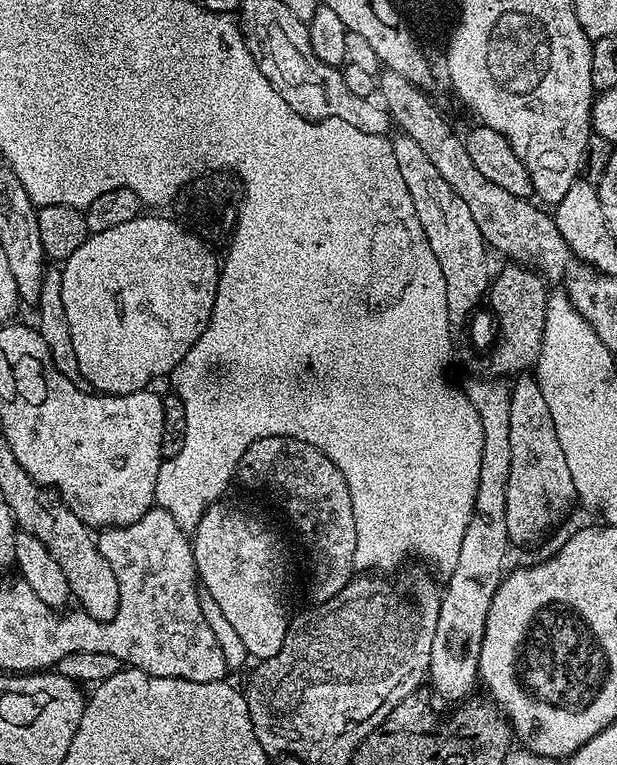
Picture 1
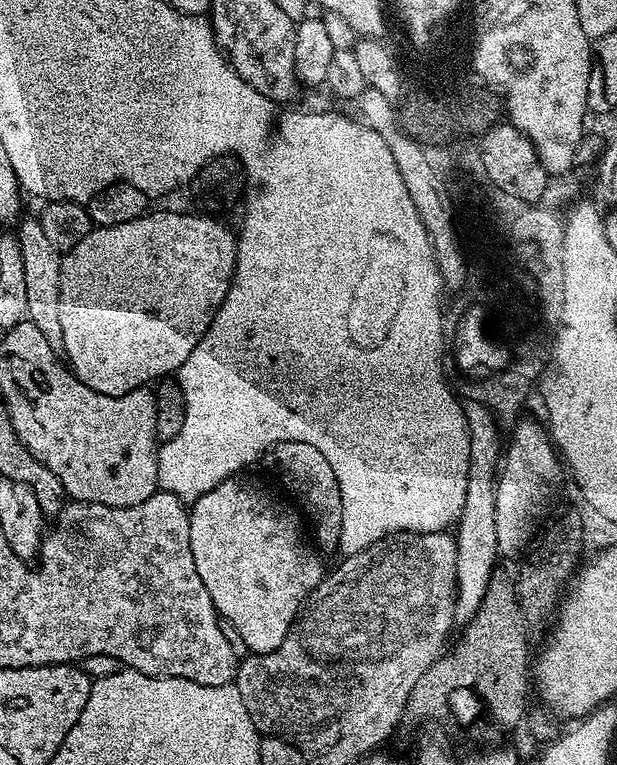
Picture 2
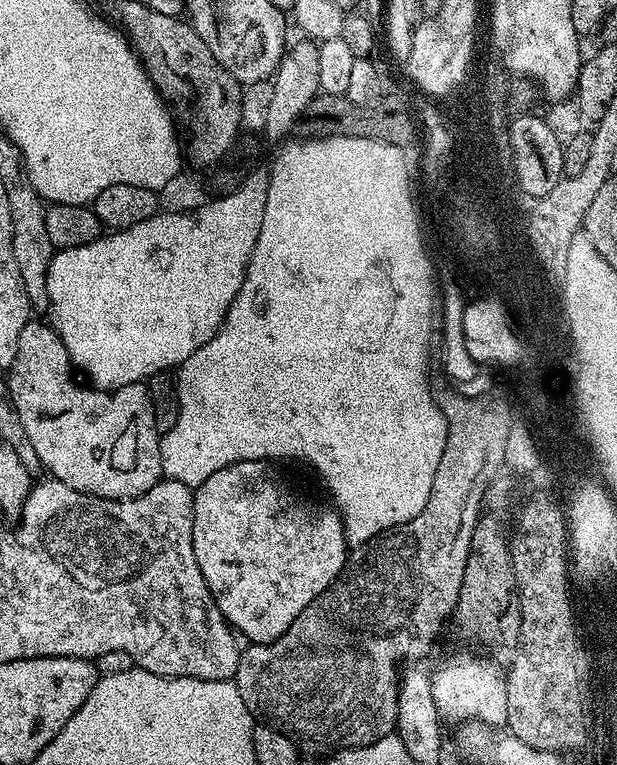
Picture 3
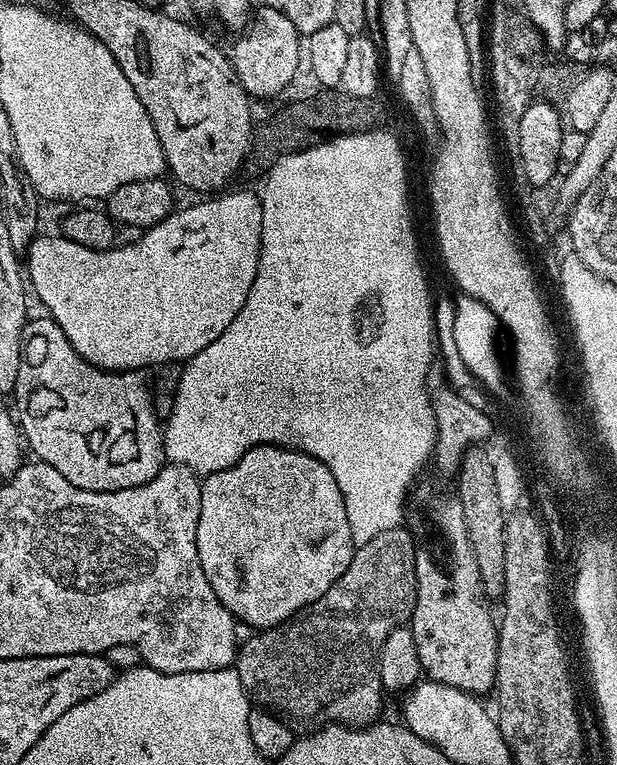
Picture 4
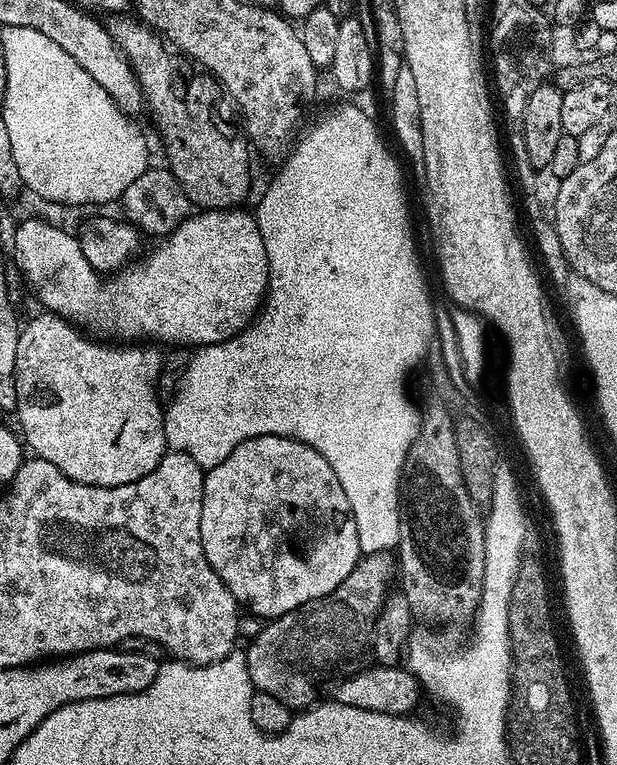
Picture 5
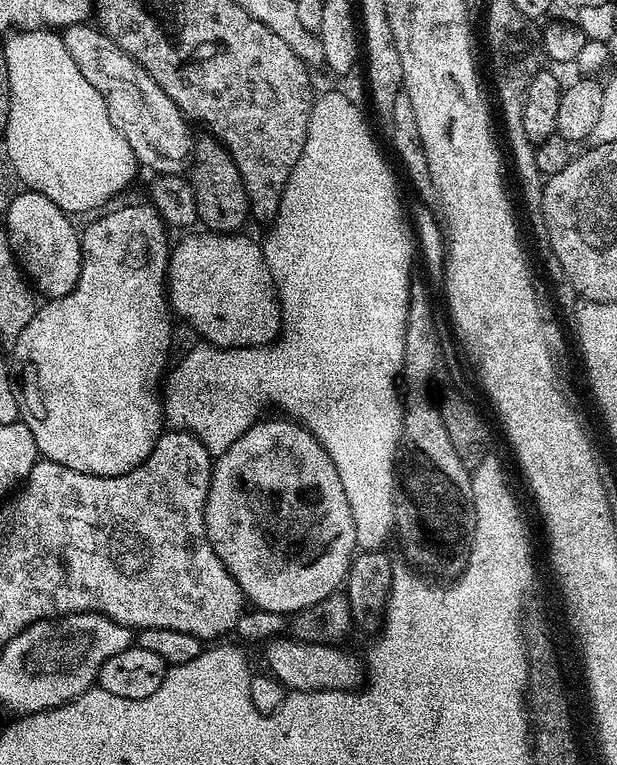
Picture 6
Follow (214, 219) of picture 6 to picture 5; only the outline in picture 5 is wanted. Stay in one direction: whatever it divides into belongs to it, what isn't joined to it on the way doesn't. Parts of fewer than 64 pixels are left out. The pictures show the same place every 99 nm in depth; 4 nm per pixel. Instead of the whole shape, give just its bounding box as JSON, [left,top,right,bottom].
[107,18,252,209]

